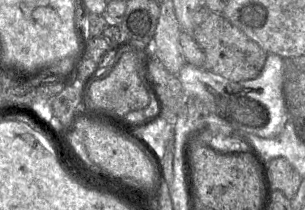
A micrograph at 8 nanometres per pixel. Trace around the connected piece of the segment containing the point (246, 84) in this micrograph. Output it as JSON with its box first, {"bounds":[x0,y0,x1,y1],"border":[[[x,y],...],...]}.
{"bounds":[177,53,289,138],"border":[[[269,53],[259,76],[245,81],[230,81],[214,75],[204,68],[186,63],[177,75],[186,96],[202,100],[214,113],[227,121],[235,131],[254,134],[262,138],[278,136],[289,117],[283,92],[284,59]]]}

